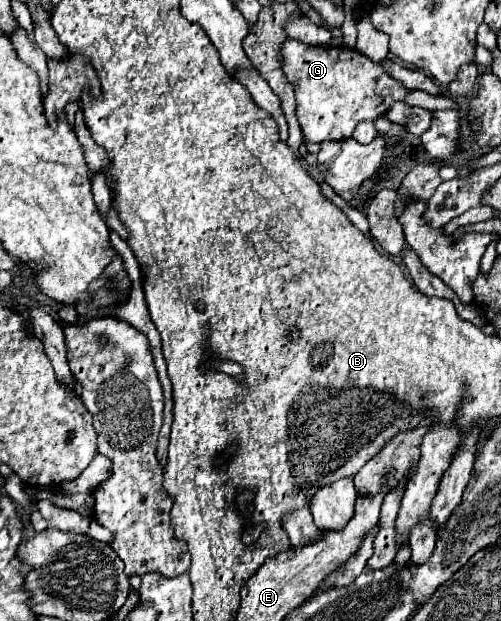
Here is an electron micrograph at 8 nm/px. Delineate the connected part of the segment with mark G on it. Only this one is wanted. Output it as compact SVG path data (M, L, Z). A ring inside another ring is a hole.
M286 39L280 45L280 67L294 87L296 117L306 145L348 139L360 121L374 121L408 93L378 63L344 45L306 45L298 39Z

